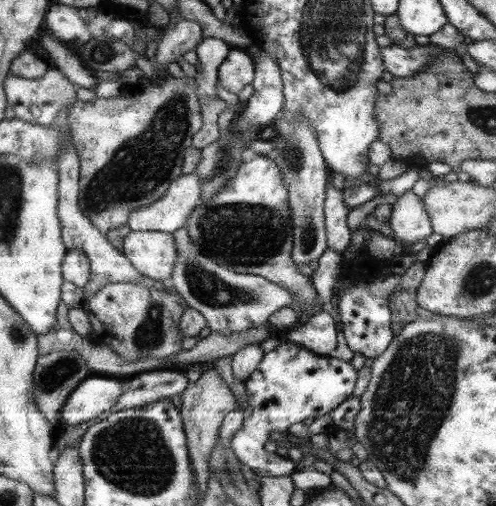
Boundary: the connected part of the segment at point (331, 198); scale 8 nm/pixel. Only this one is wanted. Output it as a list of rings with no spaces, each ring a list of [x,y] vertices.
[[[331,181],[328,188],[324,203],[328,248],[341,254],[349,245],[352,236],[347,222],[350,209],[343,201],[343,193],[331,188]]]

